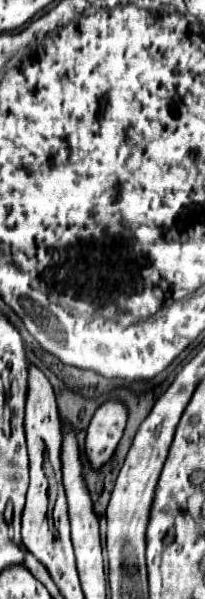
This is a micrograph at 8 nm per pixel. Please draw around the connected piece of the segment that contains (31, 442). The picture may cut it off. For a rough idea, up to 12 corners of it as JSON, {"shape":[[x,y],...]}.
{"shape":[[30,364],[26,498],[66,498],[54,388]]}

